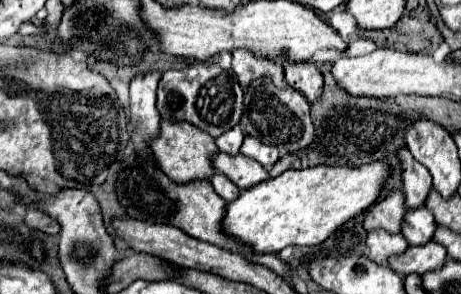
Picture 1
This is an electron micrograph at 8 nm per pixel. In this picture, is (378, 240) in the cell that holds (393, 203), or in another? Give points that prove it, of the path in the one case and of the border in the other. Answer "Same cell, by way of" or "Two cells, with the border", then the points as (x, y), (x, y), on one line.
Two cells, with the border (368, 232), (384, 229), (385, 231), (392, 233), (393, 235), (398, 235), (399, 233), (401, 233)

